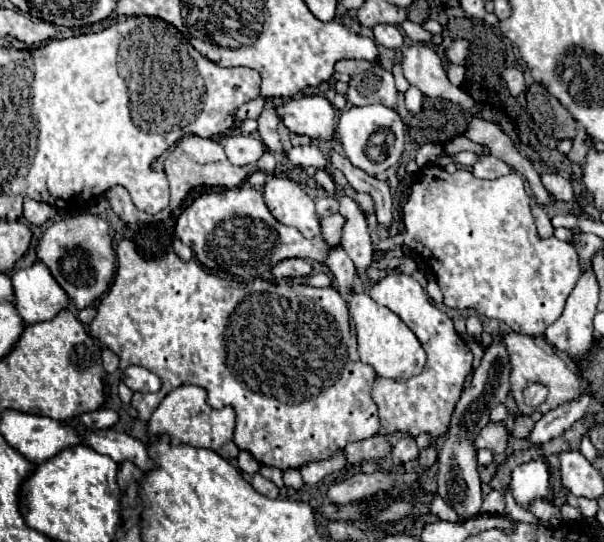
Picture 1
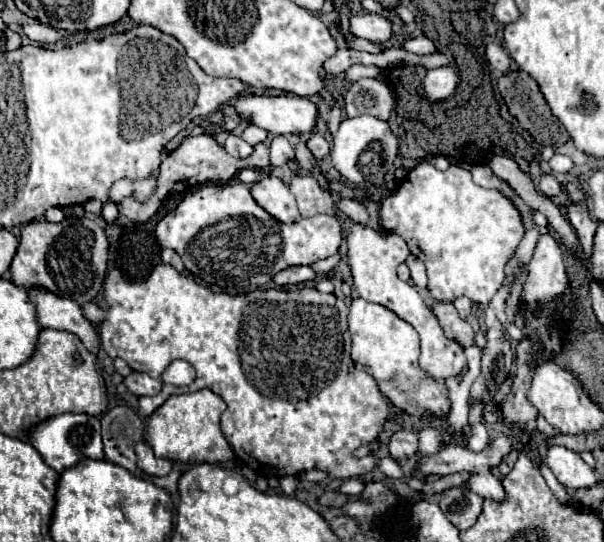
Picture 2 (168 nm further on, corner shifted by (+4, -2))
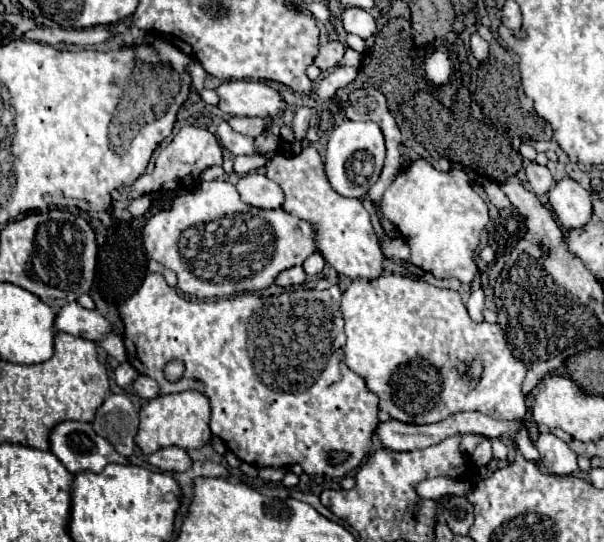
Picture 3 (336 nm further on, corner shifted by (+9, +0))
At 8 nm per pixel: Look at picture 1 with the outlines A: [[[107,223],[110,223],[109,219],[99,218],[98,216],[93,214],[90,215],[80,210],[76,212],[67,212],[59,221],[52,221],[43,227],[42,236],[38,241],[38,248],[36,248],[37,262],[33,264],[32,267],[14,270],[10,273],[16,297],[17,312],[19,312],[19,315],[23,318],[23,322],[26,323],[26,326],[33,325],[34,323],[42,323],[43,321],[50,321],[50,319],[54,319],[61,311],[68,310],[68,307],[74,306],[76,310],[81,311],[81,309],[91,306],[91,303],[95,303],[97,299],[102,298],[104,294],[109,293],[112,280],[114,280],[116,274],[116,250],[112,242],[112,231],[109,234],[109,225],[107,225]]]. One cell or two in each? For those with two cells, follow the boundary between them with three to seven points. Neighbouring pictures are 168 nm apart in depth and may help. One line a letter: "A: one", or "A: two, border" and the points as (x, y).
A: two, border (37, 262), (39, 261), (47, 267), (54, 280), (70, 299), (72, 306)

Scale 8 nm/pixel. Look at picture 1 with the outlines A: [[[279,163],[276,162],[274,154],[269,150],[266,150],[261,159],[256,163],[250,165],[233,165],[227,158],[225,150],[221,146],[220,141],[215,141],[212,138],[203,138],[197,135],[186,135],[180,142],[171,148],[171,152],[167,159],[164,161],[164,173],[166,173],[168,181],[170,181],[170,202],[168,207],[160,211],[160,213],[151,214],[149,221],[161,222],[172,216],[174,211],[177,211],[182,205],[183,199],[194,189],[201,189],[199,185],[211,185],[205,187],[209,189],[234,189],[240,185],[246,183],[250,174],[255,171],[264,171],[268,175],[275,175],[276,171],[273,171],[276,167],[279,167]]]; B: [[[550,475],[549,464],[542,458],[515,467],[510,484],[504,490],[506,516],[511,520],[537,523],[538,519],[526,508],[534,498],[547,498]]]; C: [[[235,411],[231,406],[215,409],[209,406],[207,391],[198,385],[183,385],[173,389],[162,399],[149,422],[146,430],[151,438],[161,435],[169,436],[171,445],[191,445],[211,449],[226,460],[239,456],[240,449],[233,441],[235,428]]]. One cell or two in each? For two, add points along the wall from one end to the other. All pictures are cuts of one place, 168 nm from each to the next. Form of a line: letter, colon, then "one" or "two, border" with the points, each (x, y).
A: one
B: two, border (509, 487), (509, 492), (514, 500), (525, 508)
C: one

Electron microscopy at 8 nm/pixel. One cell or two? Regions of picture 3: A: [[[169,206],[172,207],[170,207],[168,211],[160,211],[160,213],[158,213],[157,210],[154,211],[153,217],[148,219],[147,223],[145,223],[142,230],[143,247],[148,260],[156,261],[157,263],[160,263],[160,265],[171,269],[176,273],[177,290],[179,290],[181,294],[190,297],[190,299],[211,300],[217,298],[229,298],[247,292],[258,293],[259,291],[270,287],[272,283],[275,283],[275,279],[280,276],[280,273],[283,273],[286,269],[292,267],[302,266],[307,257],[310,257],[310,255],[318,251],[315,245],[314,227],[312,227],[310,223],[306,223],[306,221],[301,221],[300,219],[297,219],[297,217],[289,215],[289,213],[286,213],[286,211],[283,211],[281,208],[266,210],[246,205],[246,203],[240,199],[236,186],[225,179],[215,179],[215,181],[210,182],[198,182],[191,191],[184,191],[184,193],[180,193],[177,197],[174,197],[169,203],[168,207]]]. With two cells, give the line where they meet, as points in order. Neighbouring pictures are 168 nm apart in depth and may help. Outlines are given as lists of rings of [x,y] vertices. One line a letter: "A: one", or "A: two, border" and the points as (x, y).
A: one

